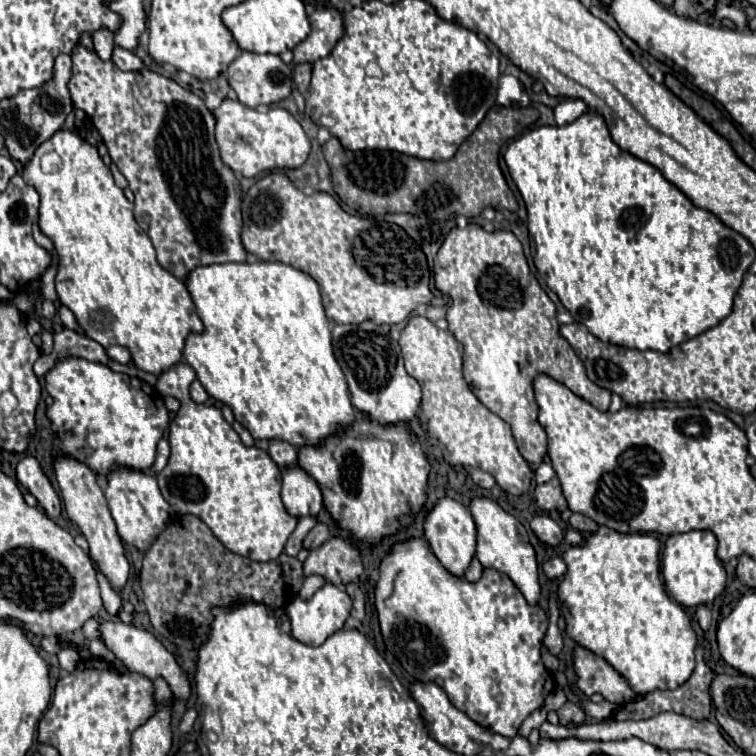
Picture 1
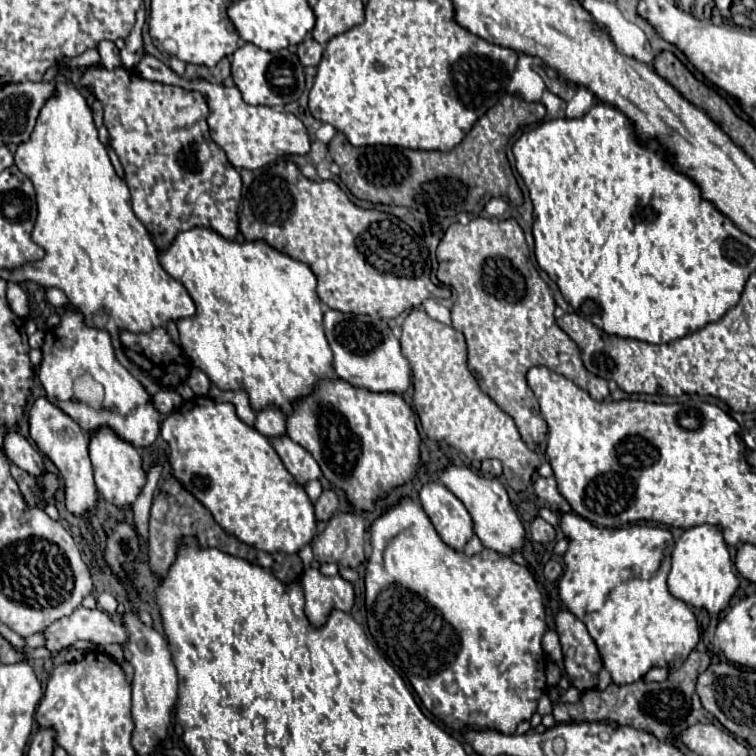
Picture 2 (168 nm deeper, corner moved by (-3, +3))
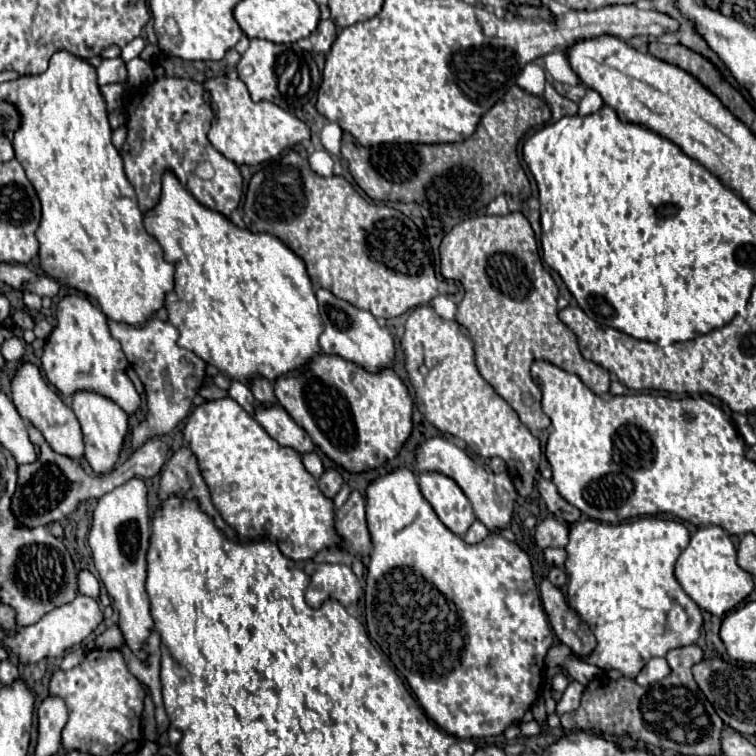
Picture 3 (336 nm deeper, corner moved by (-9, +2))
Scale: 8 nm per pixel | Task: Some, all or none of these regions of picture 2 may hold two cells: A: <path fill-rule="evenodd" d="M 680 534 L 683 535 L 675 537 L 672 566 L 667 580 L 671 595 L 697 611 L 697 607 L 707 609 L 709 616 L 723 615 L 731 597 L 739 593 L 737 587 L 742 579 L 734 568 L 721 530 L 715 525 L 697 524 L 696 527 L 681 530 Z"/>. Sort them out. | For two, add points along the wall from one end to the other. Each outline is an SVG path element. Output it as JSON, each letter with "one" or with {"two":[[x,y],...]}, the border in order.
{"A":"one"}

